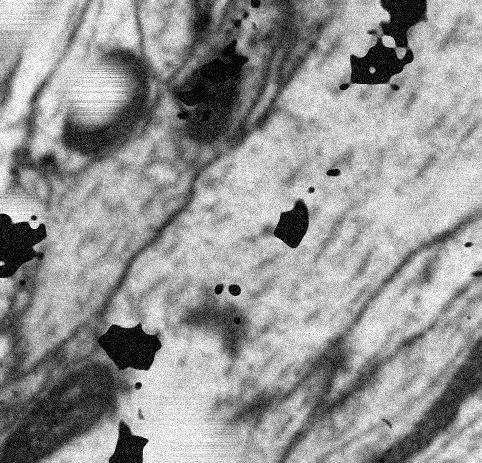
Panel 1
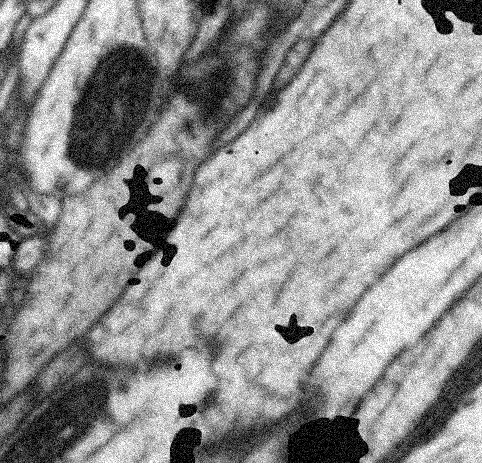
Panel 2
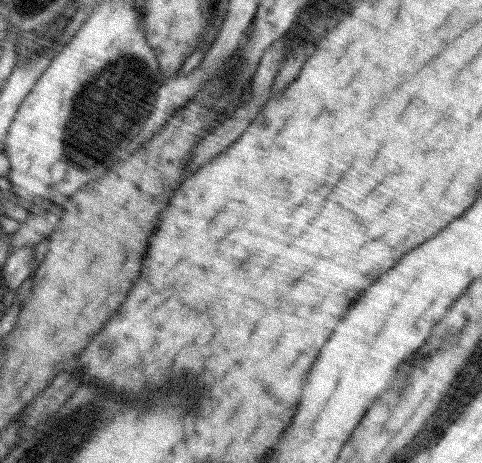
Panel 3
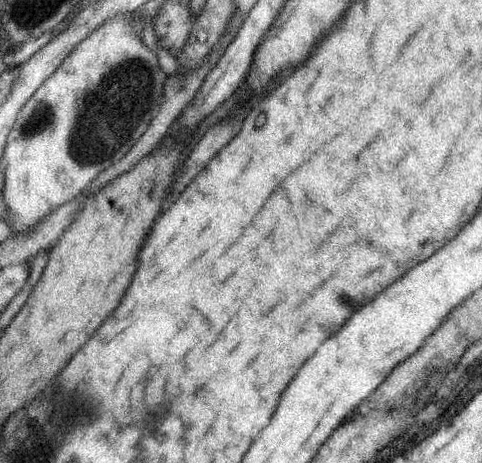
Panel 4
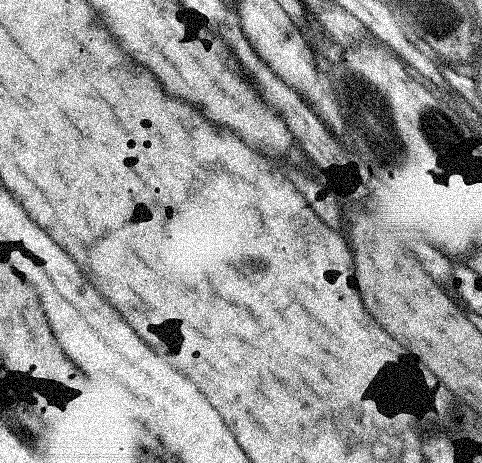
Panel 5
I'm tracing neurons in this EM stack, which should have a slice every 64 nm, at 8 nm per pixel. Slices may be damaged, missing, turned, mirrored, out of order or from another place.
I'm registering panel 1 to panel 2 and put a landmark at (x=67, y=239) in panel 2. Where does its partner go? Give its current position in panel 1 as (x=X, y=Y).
(x=61, y=232)

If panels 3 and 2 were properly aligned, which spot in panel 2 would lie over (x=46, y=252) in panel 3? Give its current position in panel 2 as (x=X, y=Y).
(x=46, y=251)

